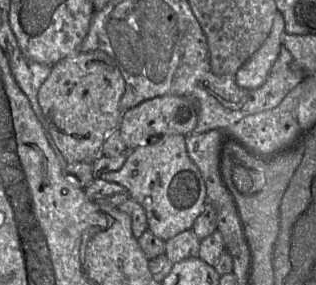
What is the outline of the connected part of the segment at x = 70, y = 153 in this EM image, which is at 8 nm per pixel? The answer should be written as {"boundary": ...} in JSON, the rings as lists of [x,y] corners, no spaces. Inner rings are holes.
{"boundary":[[[77,51],[52,66],[37,96],[42,124],[65,162],[92,161],[101,155],[106,137],[118,128],[124,90],[125,82],[119,68],[104,51]]]}

